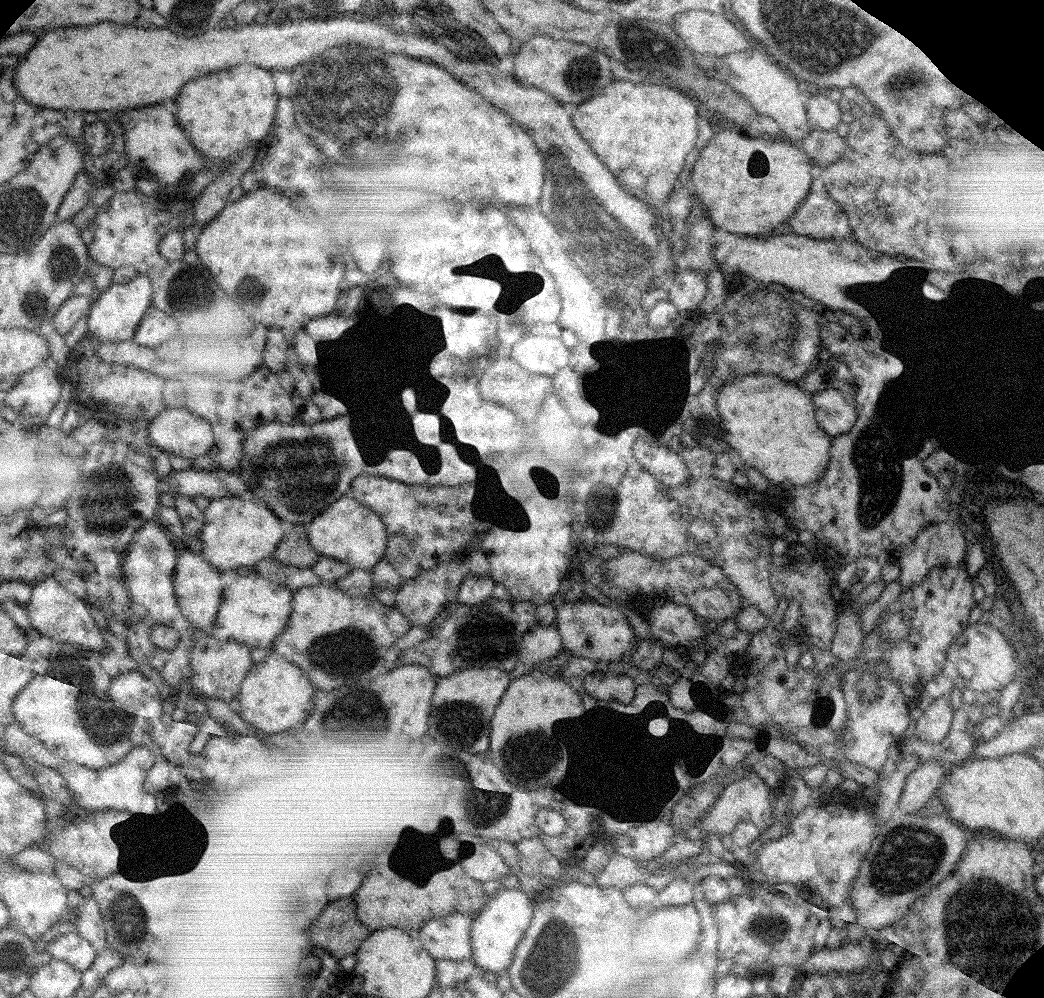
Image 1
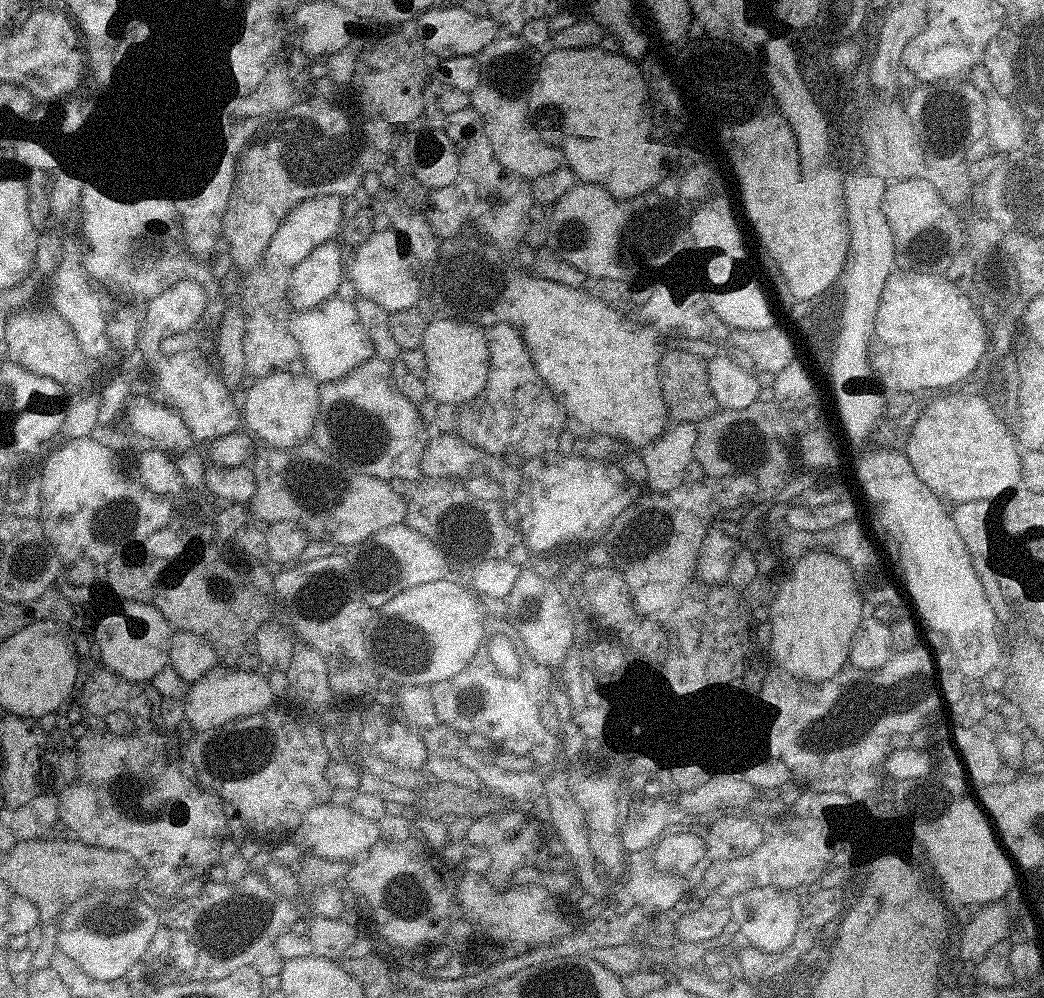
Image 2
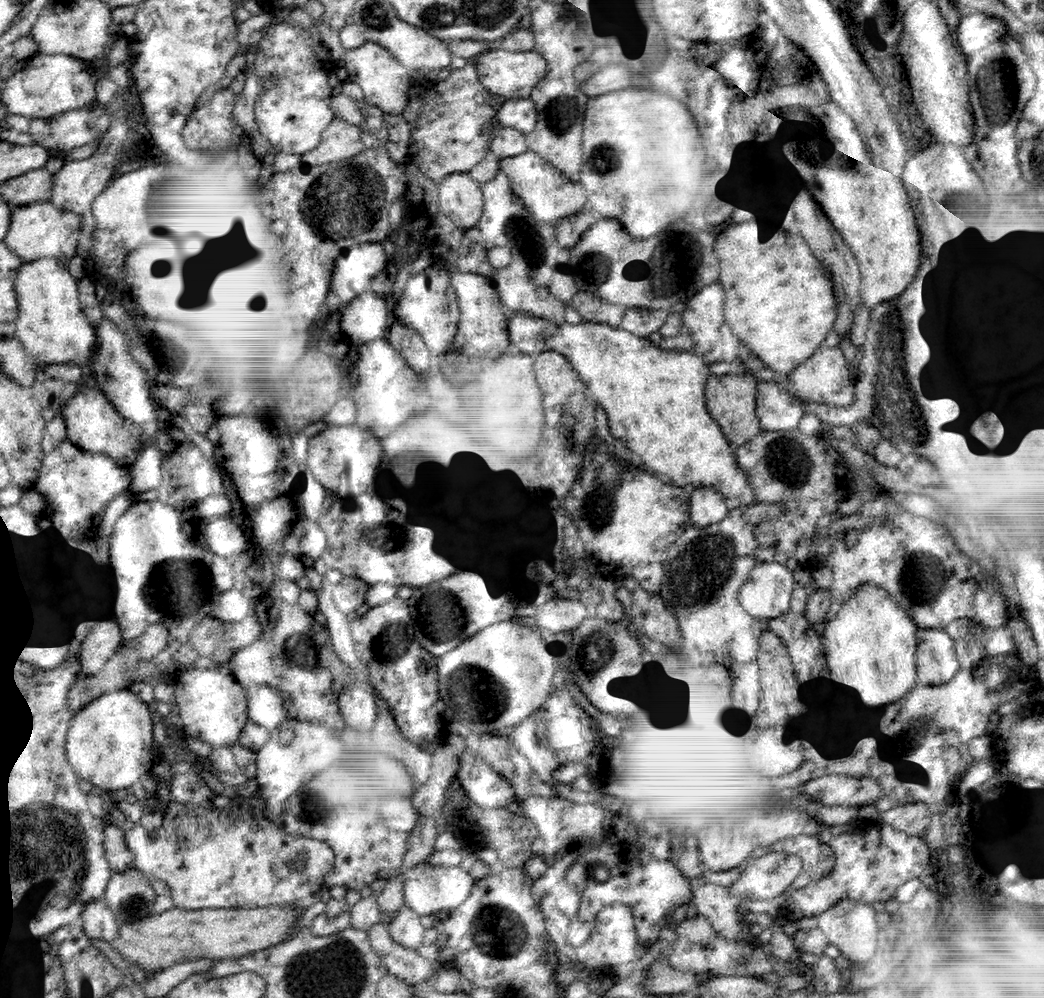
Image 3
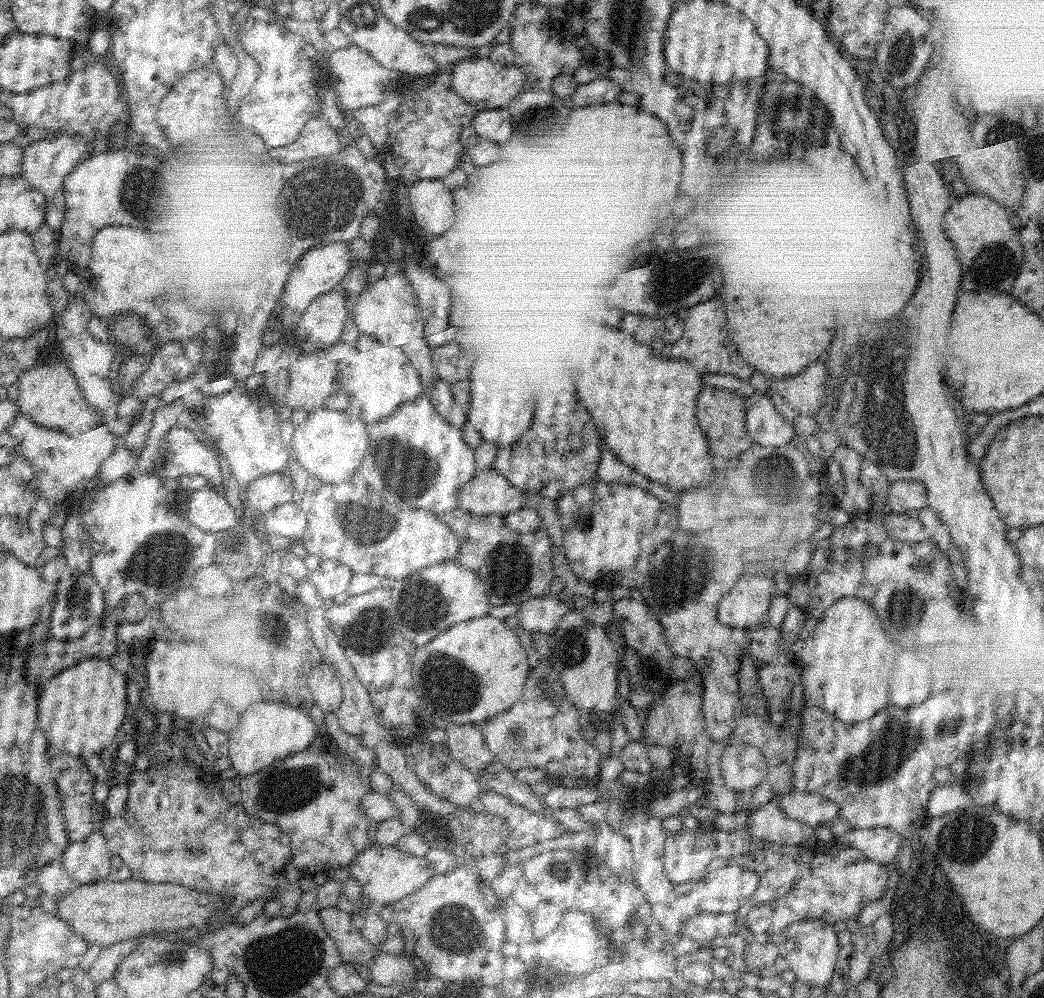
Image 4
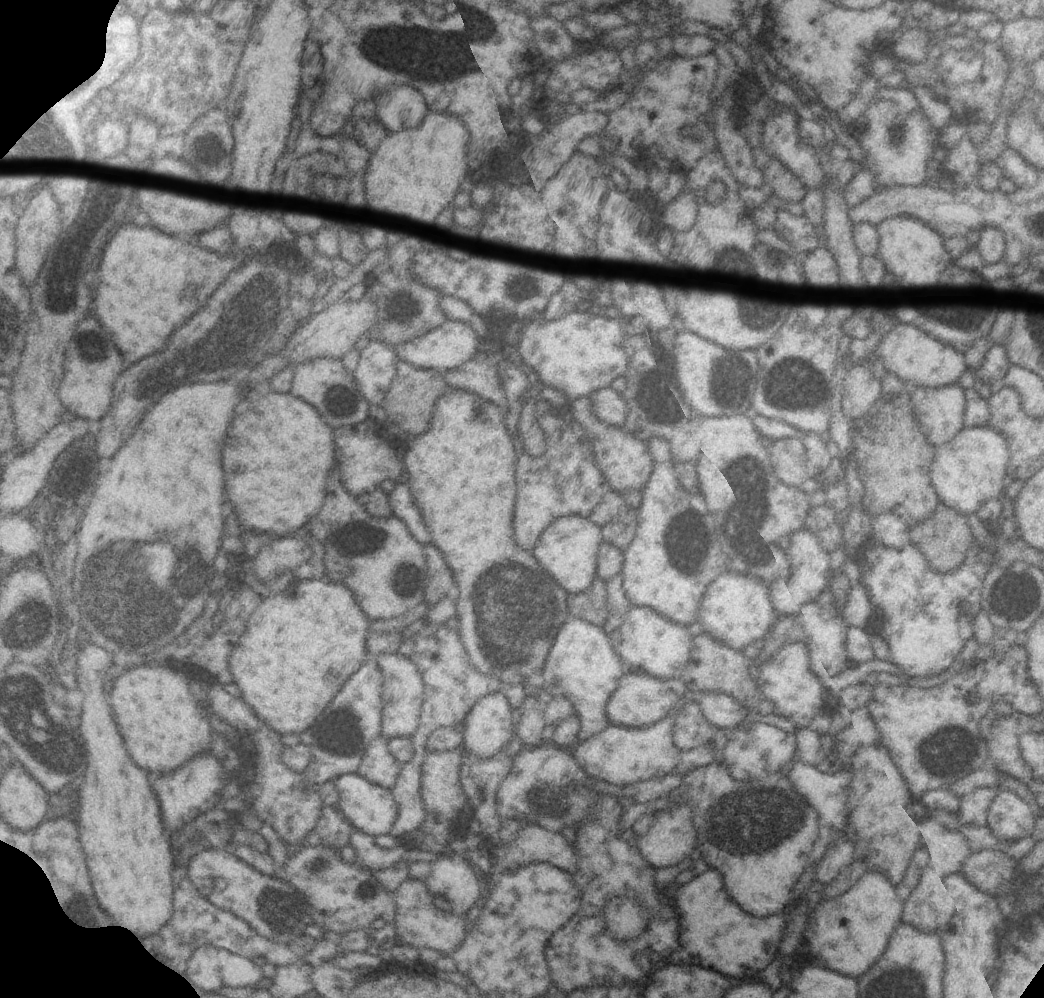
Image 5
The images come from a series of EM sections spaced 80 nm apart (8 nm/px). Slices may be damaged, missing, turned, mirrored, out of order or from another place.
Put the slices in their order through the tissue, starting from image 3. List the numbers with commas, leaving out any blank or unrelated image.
3, 4, 2, 1, 5

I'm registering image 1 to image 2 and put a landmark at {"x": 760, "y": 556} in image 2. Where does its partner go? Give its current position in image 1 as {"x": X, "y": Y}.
{"x": 696, "y": 440}

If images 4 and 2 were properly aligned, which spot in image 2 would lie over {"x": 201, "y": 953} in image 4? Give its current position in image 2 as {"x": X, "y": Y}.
{"x": 149, "y": 919}

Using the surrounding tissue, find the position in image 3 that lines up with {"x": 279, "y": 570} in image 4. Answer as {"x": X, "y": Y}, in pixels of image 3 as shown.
{"x": 298, "y": 586}

